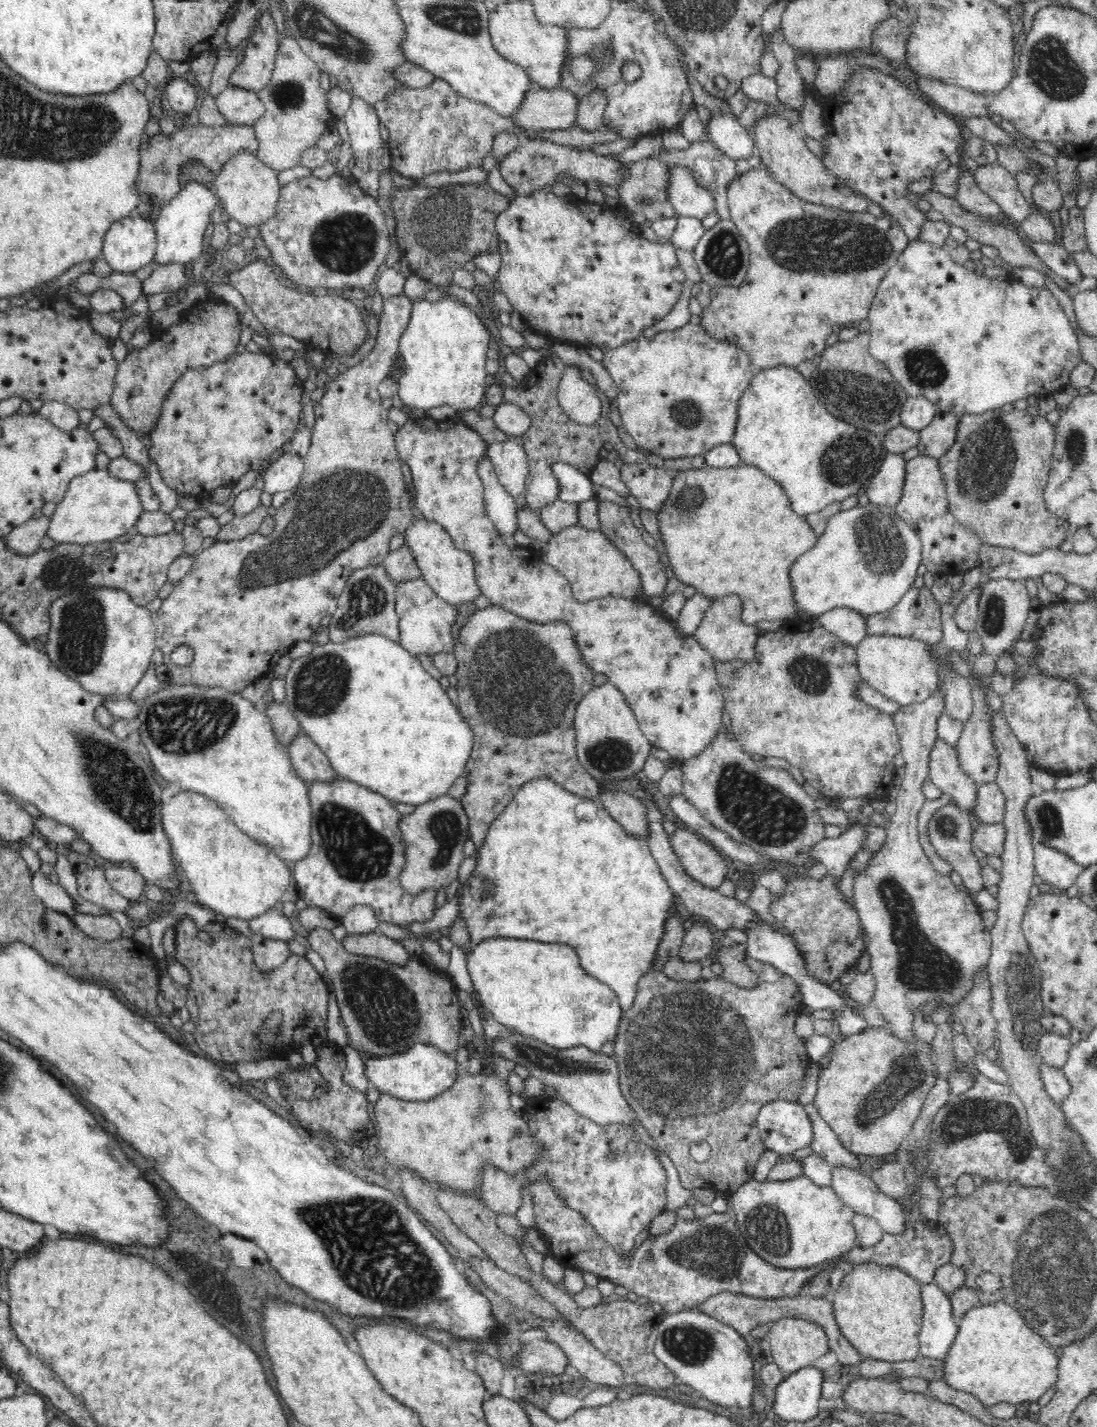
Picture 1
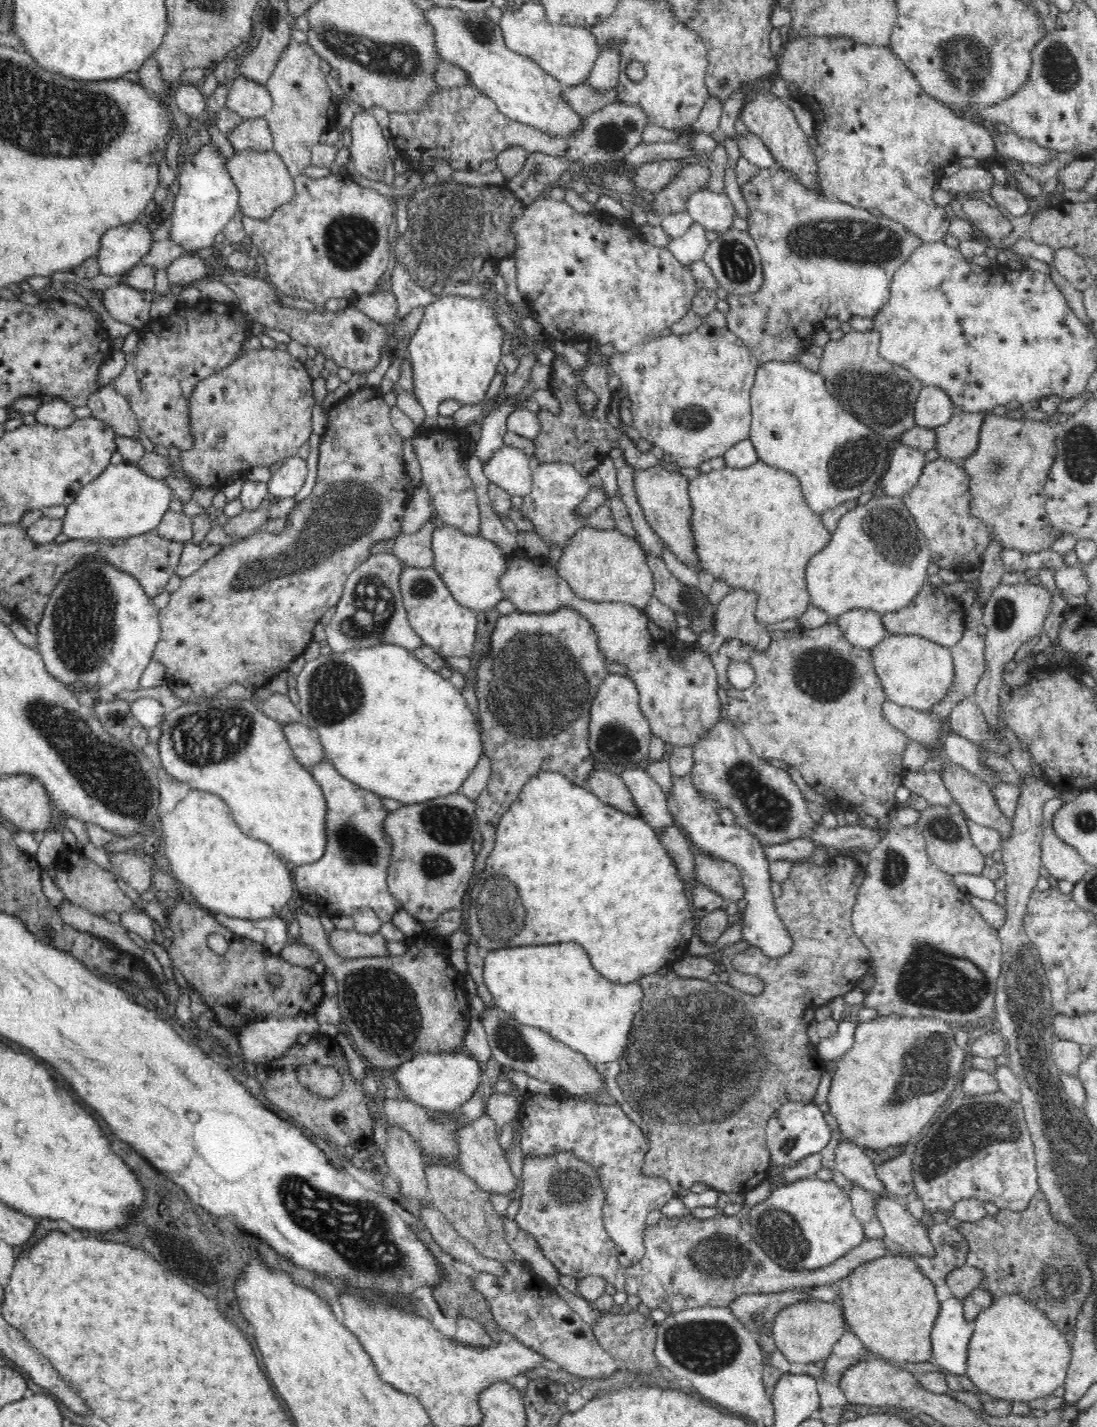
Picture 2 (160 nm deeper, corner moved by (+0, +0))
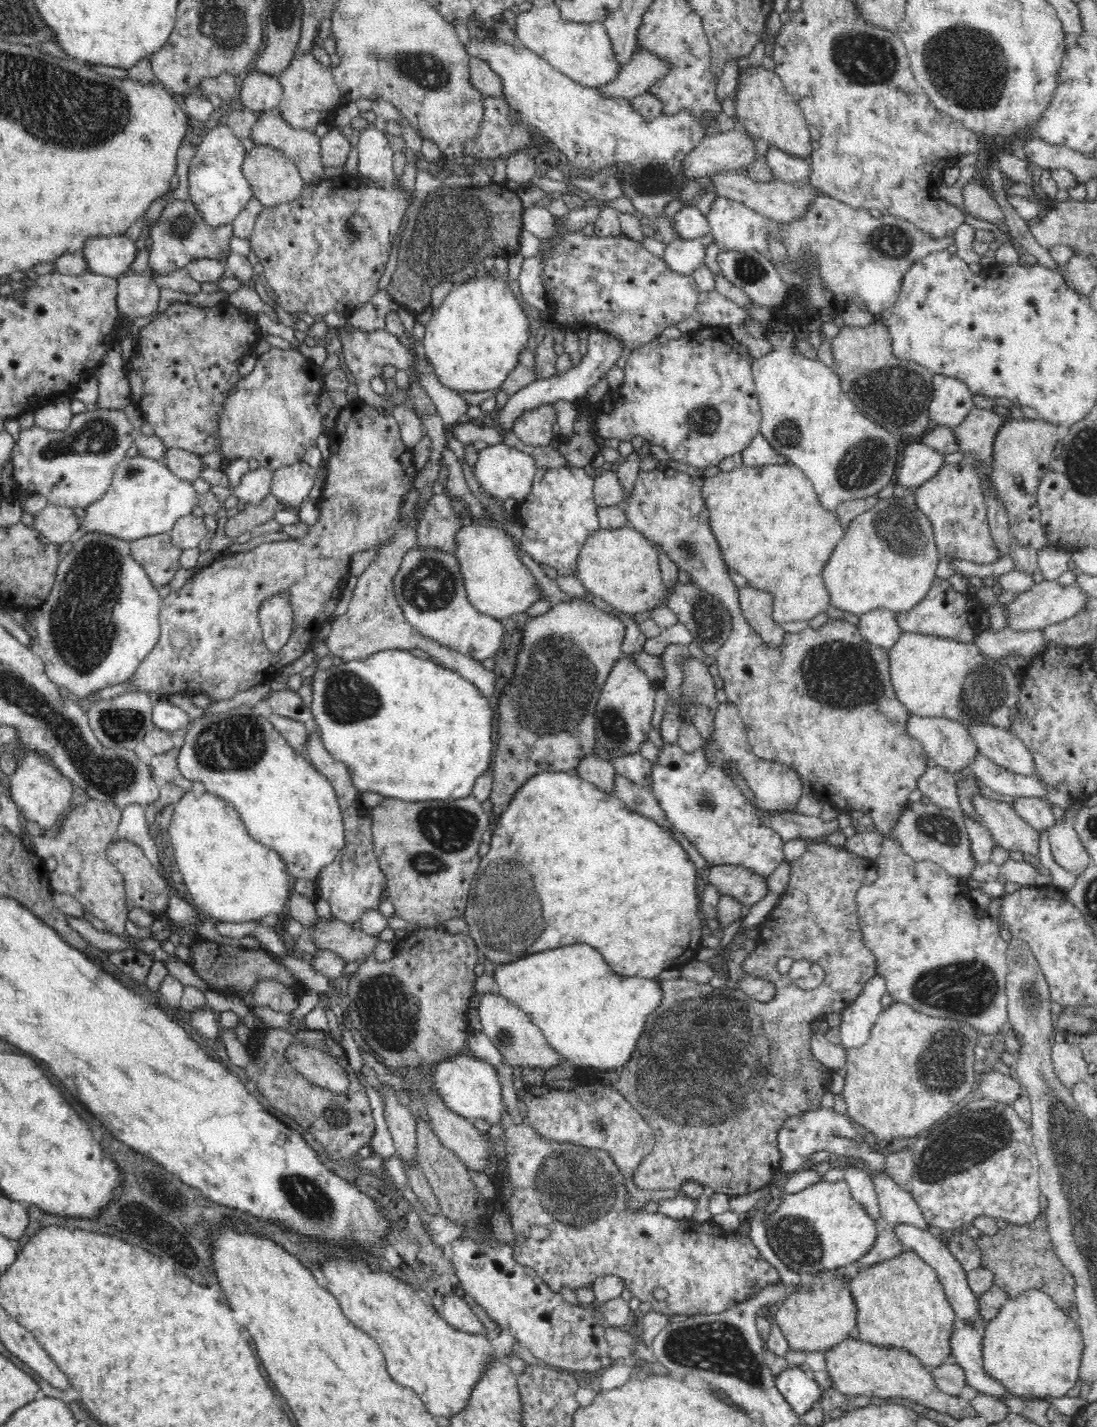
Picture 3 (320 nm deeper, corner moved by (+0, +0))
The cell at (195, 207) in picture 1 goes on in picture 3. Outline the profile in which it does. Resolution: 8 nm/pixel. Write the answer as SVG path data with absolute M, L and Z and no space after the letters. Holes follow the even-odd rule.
M218 125L206 131L203 139L197 144L188 171L189 197L188 201L196 207L197 215L202 223L210 227L224 226L232 223L241 210L250 202L252 187L242 173L242 162L246 149L232 129L226 125Z

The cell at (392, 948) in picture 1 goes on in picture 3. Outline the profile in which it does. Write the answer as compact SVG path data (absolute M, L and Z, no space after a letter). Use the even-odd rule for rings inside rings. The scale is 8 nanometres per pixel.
M335 917L330 920L316 920L313 928L313 943L319 950L328 950L342 957L344 961L362 961L372 952L379 941L361 929L354 930L352 924L346 924Z

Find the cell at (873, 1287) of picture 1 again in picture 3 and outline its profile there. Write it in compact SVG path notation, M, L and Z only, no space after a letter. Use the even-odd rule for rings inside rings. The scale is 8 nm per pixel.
M906 1249L894 1258L862 1267L848 1286L857 1308L858 1339L910 1351L929 1369L950 1361L950 1338L958 1318L936 1271L916 1252Z

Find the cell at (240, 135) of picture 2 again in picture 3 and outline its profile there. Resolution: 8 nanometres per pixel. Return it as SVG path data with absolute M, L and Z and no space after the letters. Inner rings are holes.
M266 112L262 115L255 115L250 123L250 138L255 140L258 145L272 145L272 147L282 151L286 157L298 167L300 176L308 184L318 184L320 180L327 178L327 169L320 157L320 139L314 131L308 129L294 129L288 125L280 114Z

